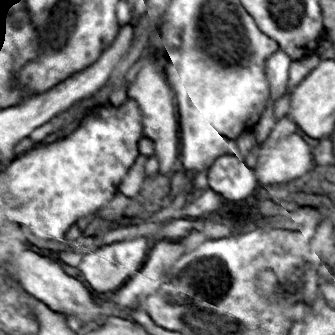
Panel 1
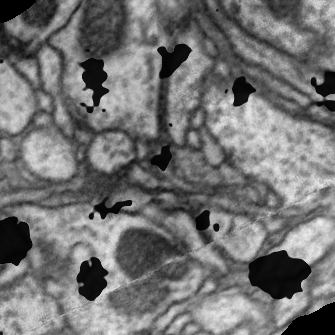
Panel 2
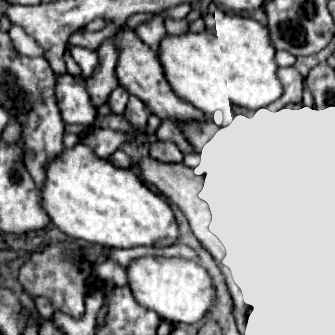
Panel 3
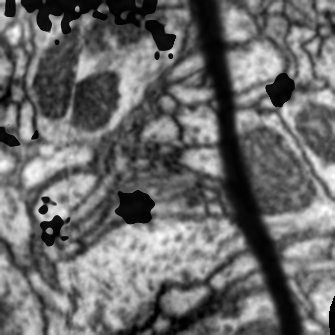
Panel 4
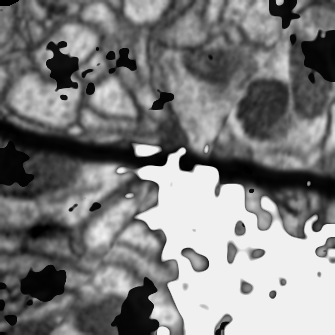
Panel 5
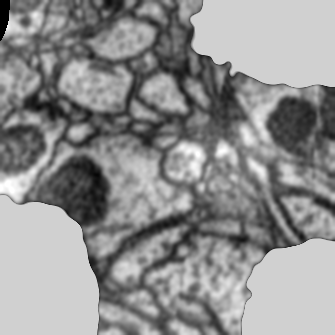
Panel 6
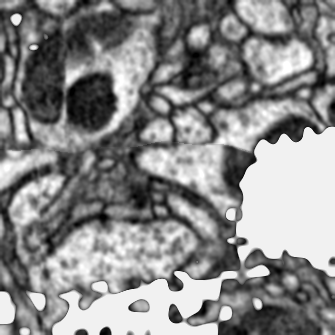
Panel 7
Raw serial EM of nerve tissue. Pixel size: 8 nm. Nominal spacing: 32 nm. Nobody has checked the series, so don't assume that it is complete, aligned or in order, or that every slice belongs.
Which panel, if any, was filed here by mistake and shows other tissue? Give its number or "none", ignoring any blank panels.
3

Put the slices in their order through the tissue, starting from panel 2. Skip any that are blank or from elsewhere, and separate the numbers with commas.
2, 1, 6, 5, 4, 7

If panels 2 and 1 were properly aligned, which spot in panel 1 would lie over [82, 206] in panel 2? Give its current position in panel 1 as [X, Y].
[264, 231]

